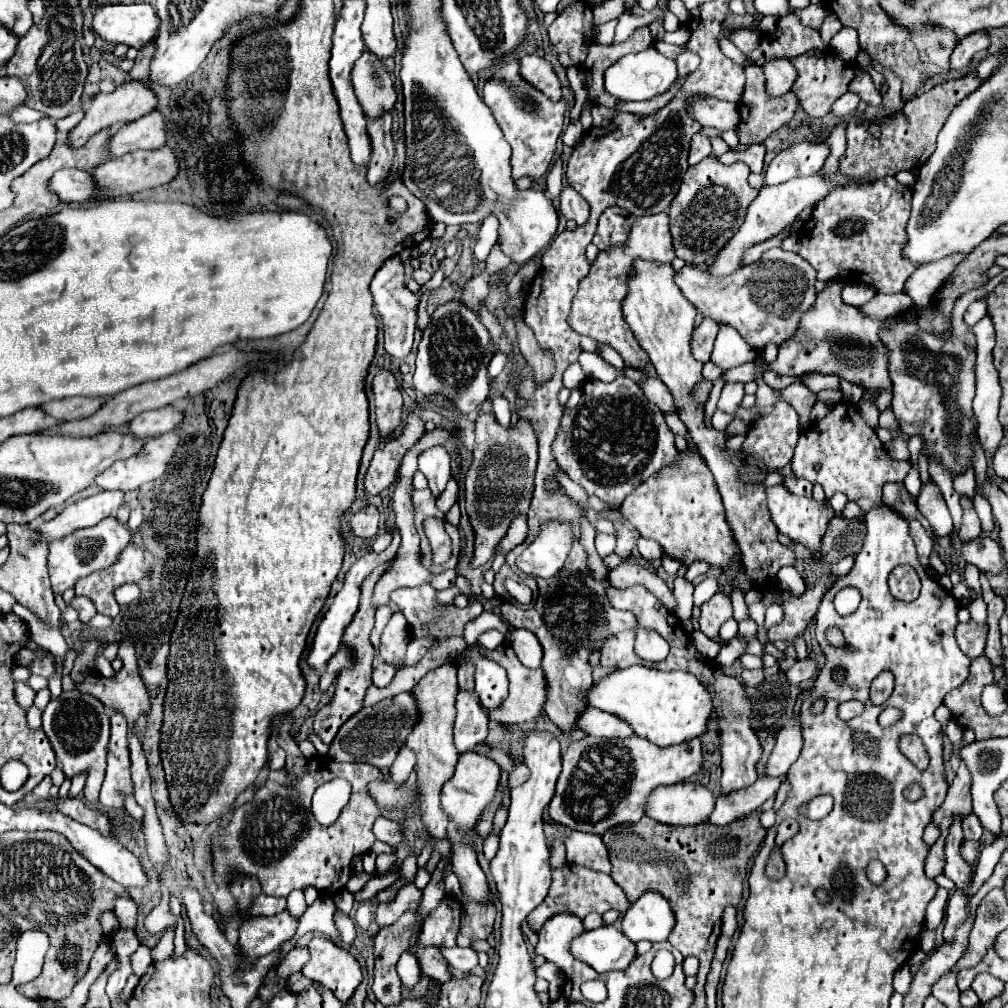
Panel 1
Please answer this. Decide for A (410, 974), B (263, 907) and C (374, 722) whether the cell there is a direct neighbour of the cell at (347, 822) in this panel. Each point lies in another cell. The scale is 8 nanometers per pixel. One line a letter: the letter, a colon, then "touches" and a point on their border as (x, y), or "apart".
A: apart
B: touches (273, 895)
C: touches (353, 762)

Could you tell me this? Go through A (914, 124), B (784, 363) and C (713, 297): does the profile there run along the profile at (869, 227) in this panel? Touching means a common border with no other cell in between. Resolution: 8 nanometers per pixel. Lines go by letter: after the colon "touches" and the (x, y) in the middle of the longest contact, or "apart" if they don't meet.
A: touches (870, 181)
B: touches (836, 279)
C: touches (809, 264)

